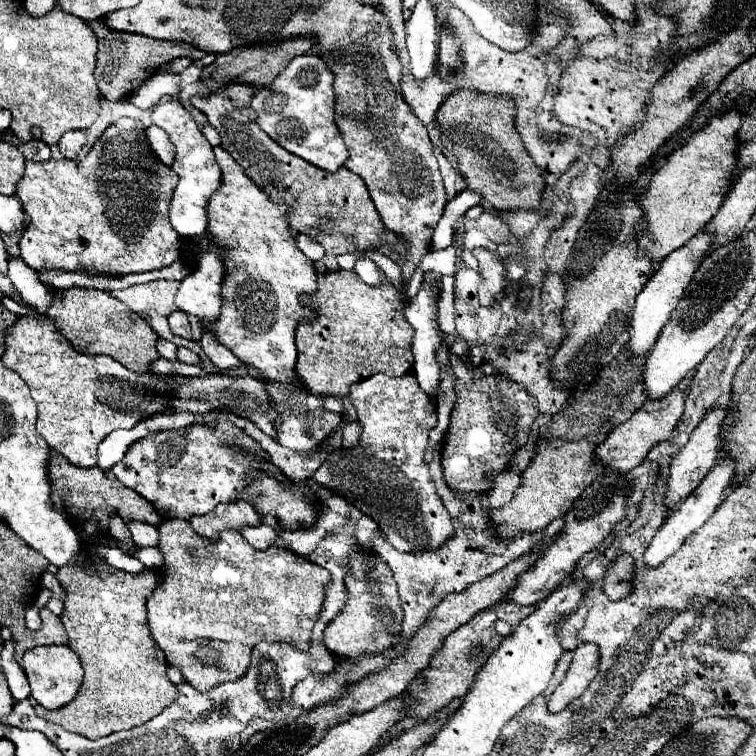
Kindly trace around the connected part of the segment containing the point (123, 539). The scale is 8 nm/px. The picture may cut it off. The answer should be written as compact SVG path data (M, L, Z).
M119 516L110 518L109 533L119 542L121 548L127 548L127 552L133 552L137 548L135 542L131 540L131 532L129 532L127 525Z

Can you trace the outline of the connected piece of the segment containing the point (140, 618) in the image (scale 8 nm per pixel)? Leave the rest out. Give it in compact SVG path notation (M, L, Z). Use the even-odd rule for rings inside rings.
M89 546L83 548L83 552L79 554L81 558L77 556L75 560L70 560L67 566L59 568L57 572L57 580L65 588L65 600L63 600L65 612L61 620L69 634L69 646L79 654L81 664L85 668L81 690L77 692L75 700L63 708L47 710L37 704L35 712L41 718L53 724L59 724L69 732L83 734L89 740L97 740L107 734L113 734L119 730L131 730L135 726L145 724L147 720L163 712L163 708L167 708L179 696L179 692L177 692L177 686L167 676L165 654L155 644L147 624L147 600L157 584L153 570L151 572L147 570L139 576L113 570L107 564L103 564L103 560L99 560L95 553L91 553L91 550L93 548Z

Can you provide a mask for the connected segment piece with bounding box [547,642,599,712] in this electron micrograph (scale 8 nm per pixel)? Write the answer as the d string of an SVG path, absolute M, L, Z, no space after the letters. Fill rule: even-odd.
M589 642L581 644L575 650L567 676L547 702L549 712L561 712L571 700L579 698L583 690L589 686L589 682L597 676L597 670L599 670L599 646Z

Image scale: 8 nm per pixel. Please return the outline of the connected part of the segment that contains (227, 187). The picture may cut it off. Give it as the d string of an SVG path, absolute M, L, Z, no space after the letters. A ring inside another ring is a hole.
M217 146L213 152L223 170L223 184L209 200L207 238L223 248L227 276L223 282L221 318L211 330L239 360L255 366L263 376L275 408L283 416L275 426L279 444L311 458L319 454L319 446L341 424L337 414L323 408L323 396L313 396L305 390L295 374L295 328L317 316L317 308L301 302L301 296L317 292L315 264L297 248L295 232L289 226L289 204L271 202L227 150Z

